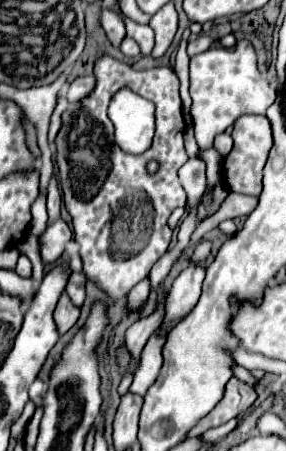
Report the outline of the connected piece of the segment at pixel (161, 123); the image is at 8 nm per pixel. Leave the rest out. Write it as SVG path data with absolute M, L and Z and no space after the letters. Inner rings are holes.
M105 55L95 63L95 77L95 91L63 113L63 127L55 141L57 167L63 203L71 215L75 241L79 243L83 271L89 281L117 301L145 279L153 263L167 251L171 241L167 219L173 209L185 207L187 197L177 179L177 169L187 161L183 147L185 123L181 115L179 79L171 67L135 71ZM121 87L133 87L137 95L155 105L155 139L153 147L143 155L121 153L113 139L113 123L107 117L107 105ZM149 161L159 163L155 173L147 173Z

